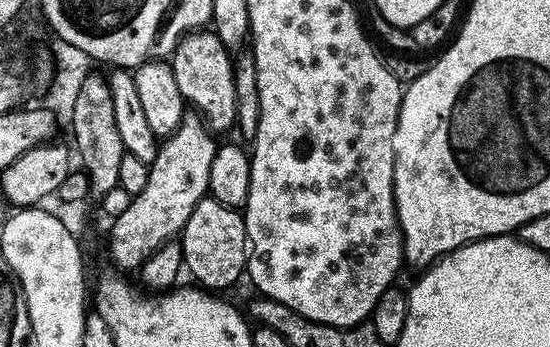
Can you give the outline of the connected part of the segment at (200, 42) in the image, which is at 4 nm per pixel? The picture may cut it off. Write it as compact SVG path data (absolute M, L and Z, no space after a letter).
M203 27L185 34L182 42L174 48L168 64L172 67L172 75L176 75L180 95L191 110L201 114L211 133L221 135L235 128L236 87L232 53L224 47L224 43L220 43L220 39L213 31Z

